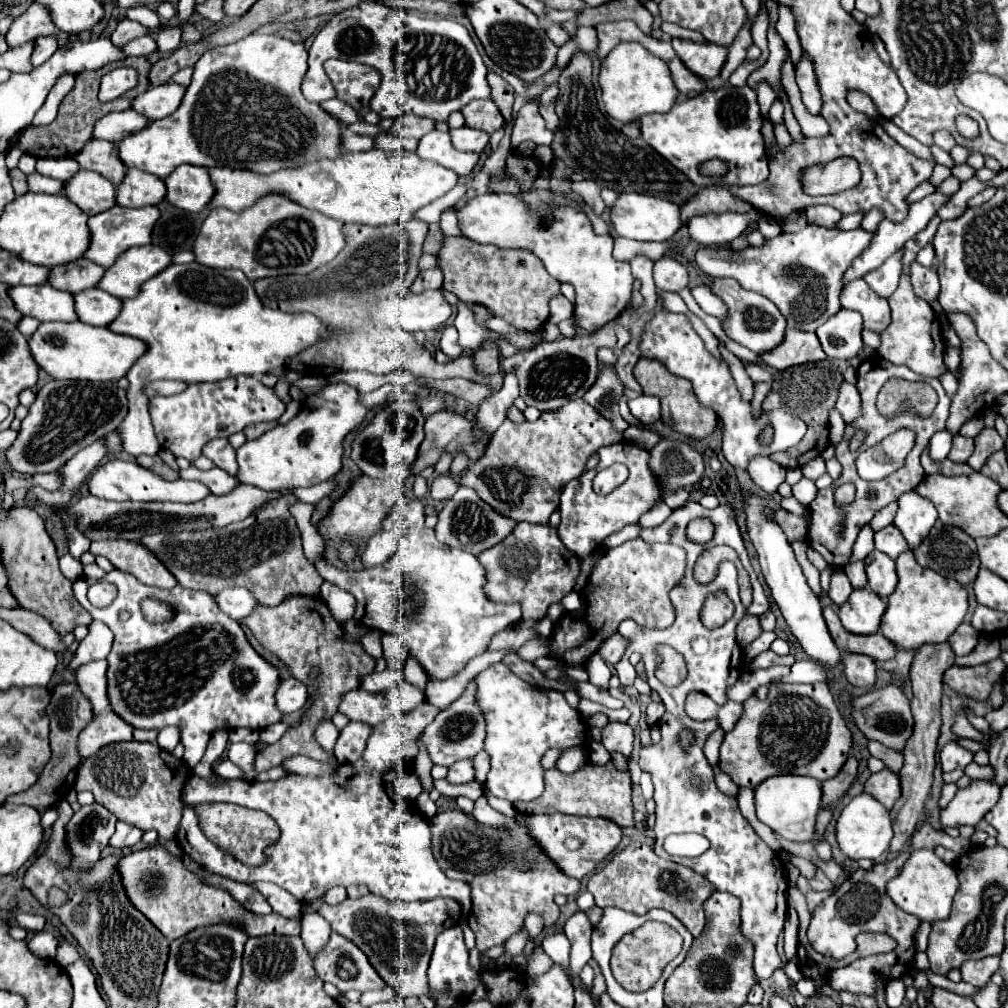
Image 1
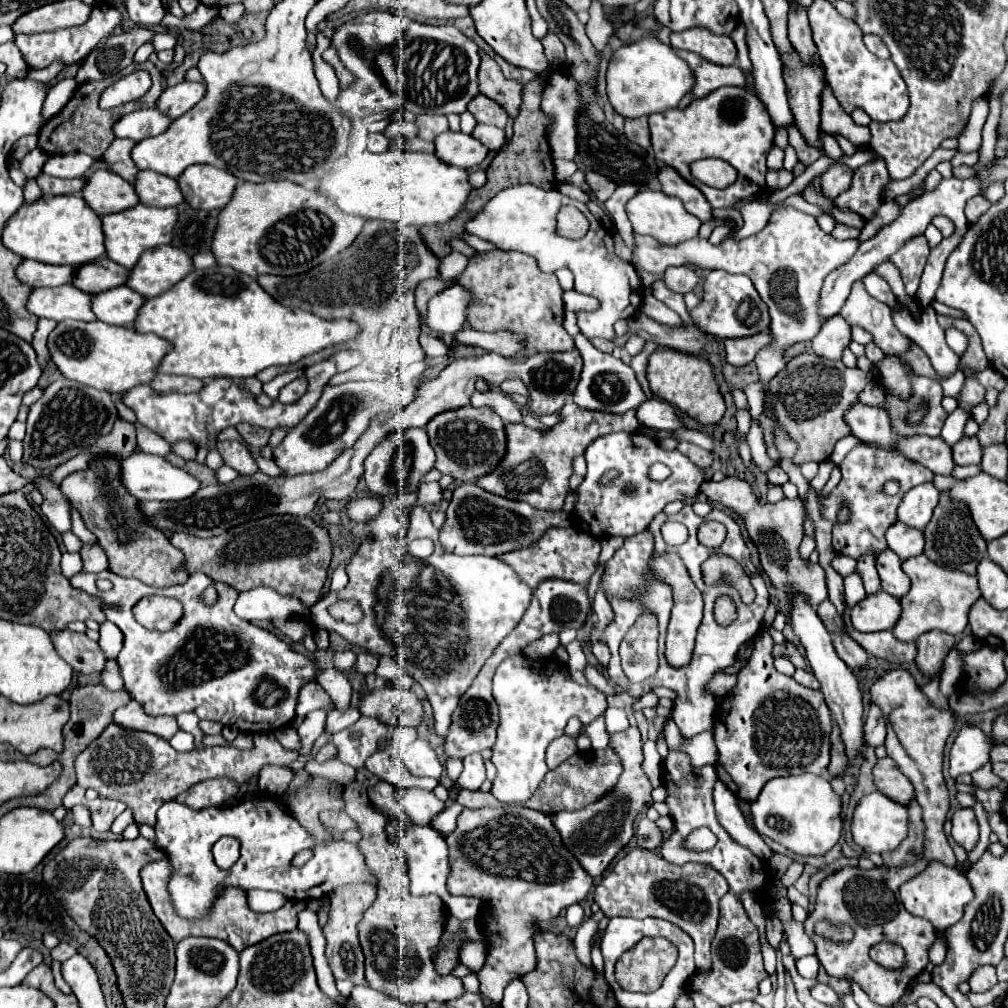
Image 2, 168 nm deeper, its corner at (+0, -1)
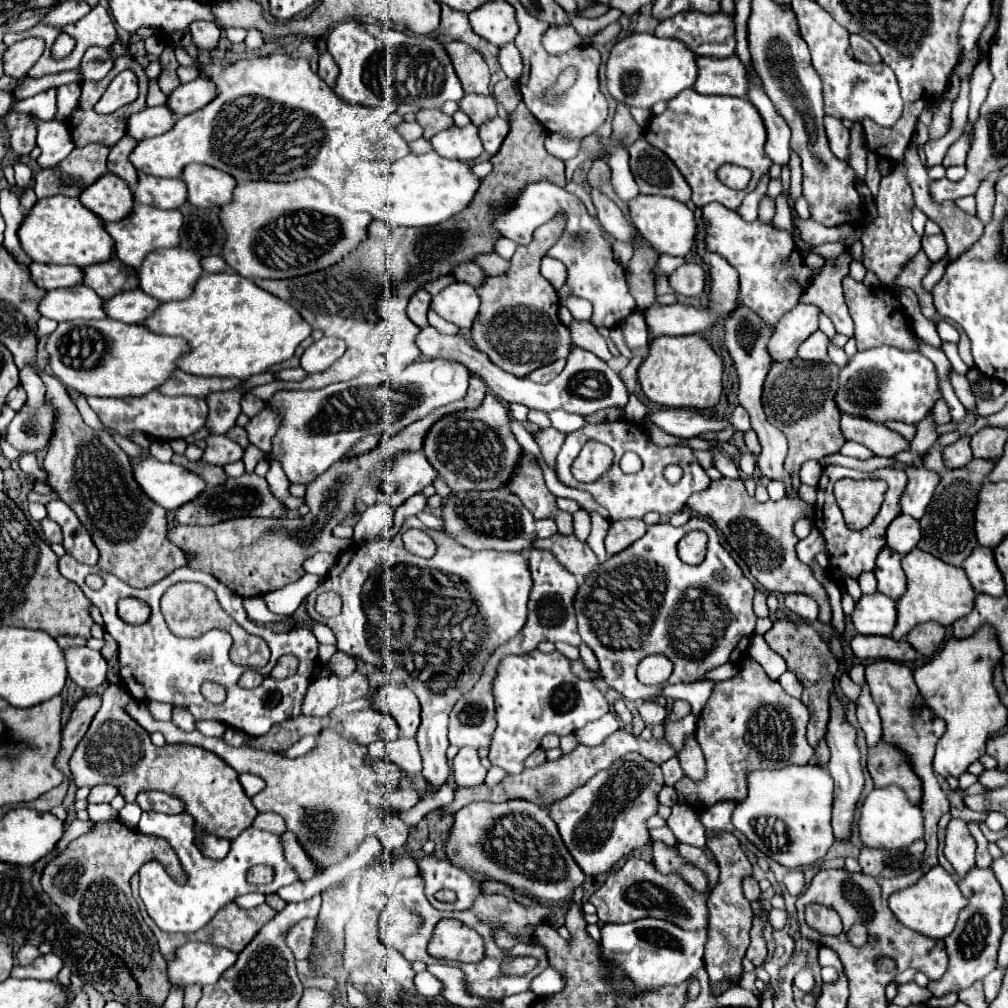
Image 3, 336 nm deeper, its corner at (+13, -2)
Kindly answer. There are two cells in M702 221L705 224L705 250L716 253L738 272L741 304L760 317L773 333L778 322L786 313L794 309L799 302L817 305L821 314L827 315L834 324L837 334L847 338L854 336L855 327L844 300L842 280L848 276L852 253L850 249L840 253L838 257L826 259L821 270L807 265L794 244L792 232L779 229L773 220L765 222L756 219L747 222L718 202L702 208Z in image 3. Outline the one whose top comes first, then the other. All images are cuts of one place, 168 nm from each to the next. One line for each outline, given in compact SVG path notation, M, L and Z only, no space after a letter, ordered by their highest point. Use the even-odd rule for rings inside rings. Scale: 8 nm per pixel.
M718 202L708 204L702 212L706 252L716 253L736 269L741 304L760 317L773 333L782 317L801 302L819 270L807 265L794 244L792 232L777 228L773 220L747 222L737 210L727 209Z
M845 248L838 257L826 259L805 296L801 298L801 302L817 305L821 314L830 318L837 334L847 338L854 336L855 327L844 300L842 280L848 276L852 258L850 249Z

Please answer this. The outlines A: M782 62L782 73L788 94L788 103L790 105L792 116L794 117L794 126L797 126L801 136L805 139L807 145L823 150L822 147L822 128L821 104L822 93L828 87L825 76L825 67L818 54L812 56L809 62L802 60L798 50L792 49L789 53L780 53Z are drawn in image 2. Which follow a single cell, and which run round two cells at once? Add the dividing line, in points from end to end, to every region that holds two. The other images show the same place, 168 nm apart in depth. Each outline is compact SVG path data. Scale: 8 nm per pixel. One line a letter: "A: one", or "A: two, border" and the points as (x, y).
A: one

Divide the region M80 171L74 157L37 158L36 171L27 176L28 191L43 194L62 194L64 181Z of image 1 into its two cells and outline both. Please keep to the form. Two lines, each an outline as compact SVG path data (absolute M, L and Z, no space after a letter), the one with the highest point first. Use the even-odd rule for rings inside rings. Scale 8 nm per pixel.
M65 156L37 158L36 170L38 173L64 182L71 179L71 176L80 171L80 168L74 157Z
M37 170L26 176L28 191L43 194L62 194L63 192L64 182L38 173Z

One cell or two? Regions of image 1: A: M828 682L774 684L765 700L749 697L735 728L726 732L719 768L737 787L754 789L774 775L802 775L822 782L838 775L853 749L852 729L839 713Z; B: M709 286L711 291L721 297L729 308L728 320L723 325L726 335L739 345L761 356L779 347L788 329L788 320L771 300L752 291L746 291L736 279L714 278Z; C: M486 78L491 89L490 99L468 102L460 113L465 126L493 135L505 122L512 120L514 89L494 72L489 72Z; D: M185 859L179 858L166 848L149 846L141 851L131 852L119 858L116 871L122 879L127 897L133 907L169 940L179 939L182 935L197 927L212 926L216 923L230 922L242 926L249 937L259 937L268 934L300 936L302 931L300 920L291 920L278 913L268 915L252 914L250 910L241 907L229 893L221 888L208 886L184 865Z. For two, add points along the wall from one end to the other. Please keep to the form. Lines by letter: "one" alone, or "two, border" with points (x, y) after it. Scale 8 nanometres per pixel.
A: one
B: one
C: two, border (490, 98), (498, 110), (506, 121)
D: one

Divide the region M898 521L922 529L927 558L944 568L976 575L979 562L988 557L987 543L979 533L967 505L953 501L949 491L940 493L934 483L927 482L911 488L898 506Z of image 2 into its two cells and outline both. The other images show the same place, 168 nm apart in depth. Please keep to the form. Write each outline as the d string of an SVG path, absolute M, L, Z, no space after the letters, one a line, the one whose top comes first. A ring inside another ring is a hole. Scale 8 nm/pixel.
M927 482L911 488L898 506L898 521L917 529L925 529L931 521L936 504L939 503L940 490L934 483Z
M949 491L940 493L933 517L922 532L925 539L922 554L925 554L934 564L944 568L976 575L979 562L982 558L988 557L986 540L979 533L967 505L953 501Z

